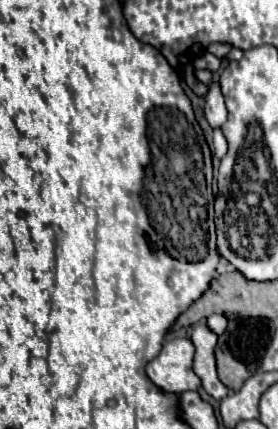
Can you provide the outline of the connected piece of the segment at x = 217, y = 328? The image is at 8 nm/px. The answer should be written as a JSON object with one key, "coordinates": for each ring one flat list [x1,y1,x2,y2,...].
{"coordinates":[[214,314,214,316,210,316,210,318,206,320,206,324,208,324,208,328,210,328,214,334,218,334,218,336,226,330,226,318,224,318,222,314]]}

